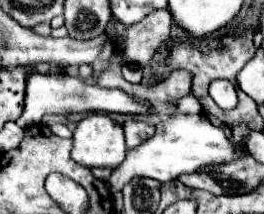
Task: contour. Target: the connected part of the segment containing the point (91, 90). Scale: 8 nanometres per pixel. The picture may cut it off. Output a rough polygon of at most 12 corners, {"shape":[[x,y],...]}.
{"shape":[[34,73],[20,127],[48,113],[148,113],[120,89]]}

